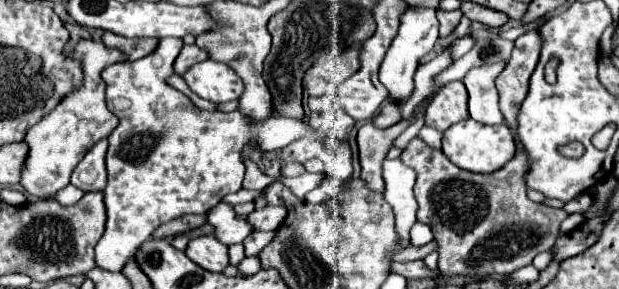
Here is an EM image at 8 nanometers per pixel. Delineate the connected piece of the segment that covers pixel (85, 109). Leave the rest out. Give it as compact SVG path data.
M87 39L87 41L77 43L71 57L81 61L81 65L83 65L85 81L83 81L81 89L77 89L75 93L65 97L65 101L61 101L57 105L57 109L53 109L53 113L45 115L37 125L33 125L33 129L29 129L29 133L25 137L25 141L29 145L29 153L27 153L23 171L21 171L21 187L37 199L65 189L69 185L69 177L71 177L73 169L77 167L77 163L81 161L81 157L85 157L85 153L95 145L97 139L107 137L111 133L111 129L115 129L115 125L117 125L117 117L113 117L109 113L109 109L105 107L105 81L101 79L101 71L107 65L125 61L125 55L121 55L117 49L105 47L101 41Z

